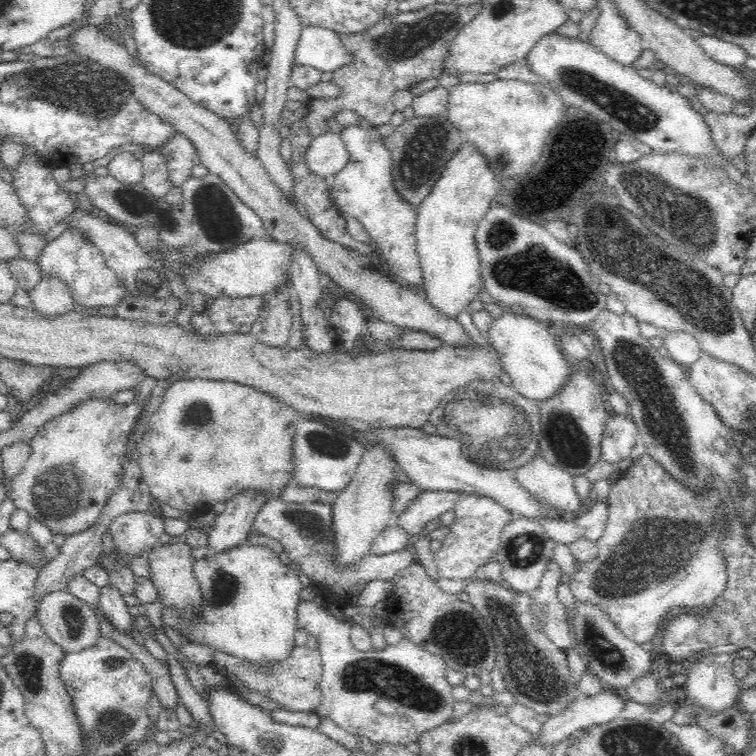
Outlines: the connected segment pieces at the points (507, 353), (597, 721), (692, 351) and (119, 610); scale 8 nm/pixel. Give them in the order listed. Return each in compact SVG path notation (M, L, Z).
M505 309L502 317L493 318L490 328L486 334L487 343L496 350L502 367L510 376L511 386L518 393L526 398L542 401L552 398L566 386L572 374L570 368L574 364L564 358L556 340L548 332L547 325L530 316L514 314Z
M606 688L596 696L579 697L565 707L560 714L548 715L540 733L534 736L546 747L566 741L568 736L581 728L590 728L614 720L620 716L626 698L623 693Z
M670 332L663 342L668 357L685 369L692 366L704 354L698 340L686 332Z
M110 583L100 589L96 605L108 617L108 621L112 623L112 626L128 633L128 635L134 632L132 628L134 616L128 611L128 605L126 605L120 591Z

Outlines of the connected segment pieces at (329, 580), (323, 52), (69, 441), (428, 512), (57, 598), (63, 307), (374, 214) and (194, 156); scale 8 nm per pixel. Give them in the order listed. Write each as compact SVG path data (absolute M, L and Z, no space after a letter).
M271 498L256 514L253 522L253 530L280 542L283 551L288 554L297 571L313 580L318 602L332 609L355 607L362 586L366 586L372 580L392 583L400 571L419 562L413 549L407 547L378 557L368 556L350 569L340 569L334 552L331 508L332 505L322 502L288 504L279 498Z
M303 26L295 48L295 62L299 66L332 72L344 66L350 55L342 44L339 33L322 26Z
M90 398L79 403L70 411L48 422L29 441L32 452L24 468L7 482L7 496L16 508L23 508L30 518L42 520L54 534L70 535L81 533L94 526L106 501L121 484L121 476L127 444L132 429L141 416L140 410L130 406L118 406L112 398Z
M423 491L400 516L393 517L393 523L402 527L404 531L411 535L416 534L430 520L434 520L434 518L442 516L444 512L452 510L454 504L458 502L458 498L464 494L467 493L458 491Z
M68 589L45 594L37 606L36 617L48 638L55 642L64 654L90 648L101 636L99 618L88 603L76 598Z
M52 276L42 277L28 295L32 303L30 309L46 318L66 315L74 309L70 288L62 280Z
M365 120L360 125L344 126L340 133L346 149L350 151L350 162L331 178L331 196L339 210L347 217L352 217L361 222L366 232L371 236L373 242L381 250L381 258L386 260L390 267L390 278L400 286L411 287L415 292L424 296L422 281L422 268L417 257L415 247L415 228L418 211L411 204L404 202L395 191L392 178L391 154L384 146L382 136L374 126L369 126Z
M176 133L164 146L161 146L160 151L164 153L166 159L170 183L180 188L192 176L192 168L200 164L196 147L183 134Z

